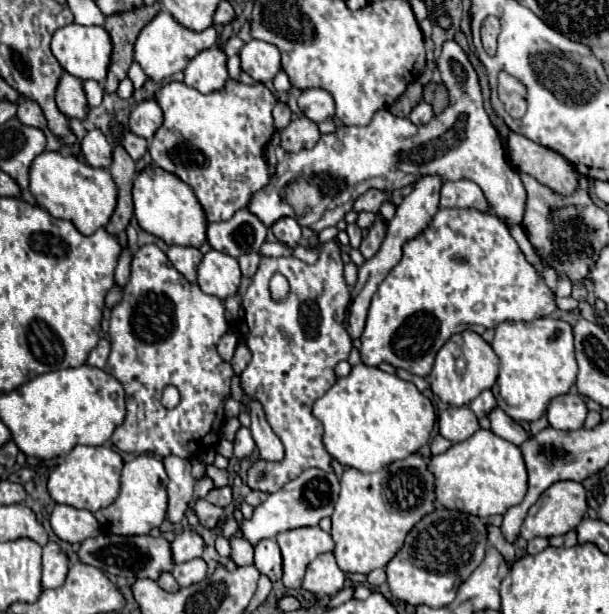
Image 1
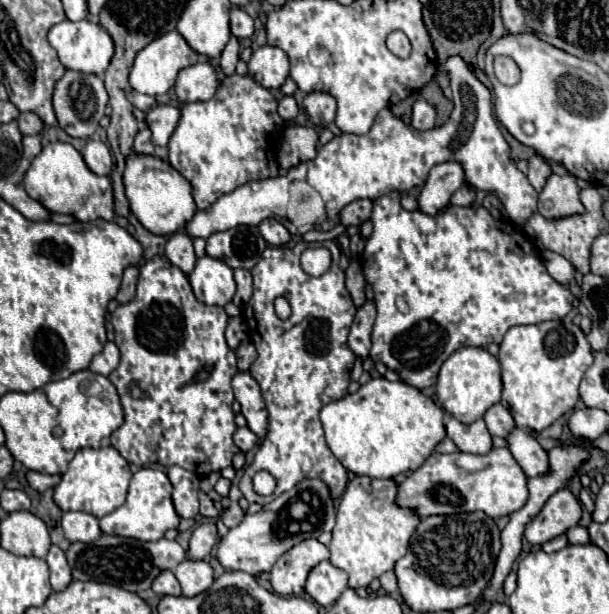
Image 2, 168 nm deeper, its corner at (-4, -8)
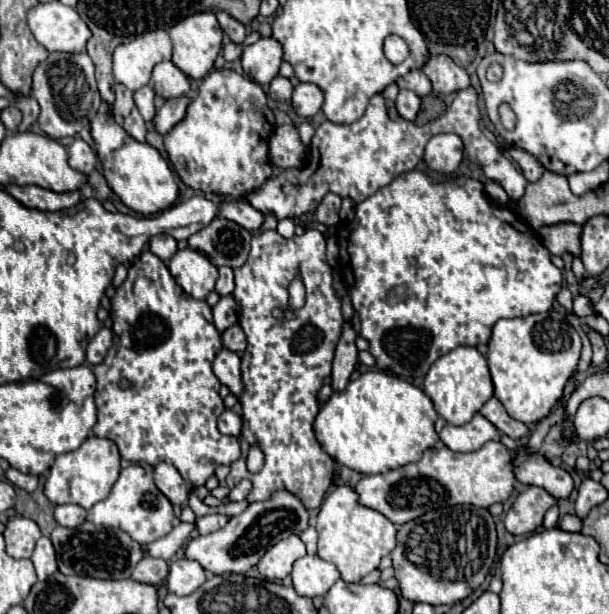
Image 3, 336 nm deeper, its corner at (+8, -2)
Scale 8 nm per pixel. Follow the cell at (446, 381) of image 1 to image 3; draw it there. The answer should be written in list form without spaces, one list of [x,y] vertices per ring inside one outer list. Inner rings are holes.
[[[456,347],[434,361],[426,379],[424,393],[432,399],[440,417],[444,417],[450,425],[464,425],[472,419],[474,413],[494,395],[492,377],[488,371],[486,357],[476,347]]]

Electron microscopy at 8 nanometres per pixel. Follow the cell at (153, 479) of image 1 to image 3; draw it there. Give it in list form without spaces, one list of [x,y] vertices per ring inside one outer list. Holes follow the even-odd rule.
[[[130,465],[120,471],[120,477],[114,483],[110,495],[104,501],[96,503],[88,511],[86,519],[92,521],[94,525],[108,525],[108,527],[124,529],[134,541],[144,545],[144,543],[152,543],[172,531],[174,511],[172,511],[170,501],[154,485],[154,481],[150,477],[146,477],[144,469],[140,465]]]

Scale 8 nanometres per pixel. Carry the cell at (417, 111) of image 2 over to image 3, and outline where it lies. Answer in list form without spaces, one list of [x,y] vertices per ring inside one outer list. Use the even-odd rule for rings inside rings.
[[[402,89],[398,93],[398,99],[396,99],[396,109],[398,109],[400,117],[404,117],[408,121],[414,121],[418,111],[420,111],[420,97],[414,91]]]

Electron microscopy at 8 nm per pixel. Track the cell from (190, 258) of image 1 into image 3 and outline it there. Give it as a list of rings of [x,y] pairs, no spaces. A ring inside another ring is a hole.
[[[156,235],[150,239],[150,251],[158,255],[162,261],[170,261],[172,255],[178,251],[176,249],[176,239],[170,235]]]

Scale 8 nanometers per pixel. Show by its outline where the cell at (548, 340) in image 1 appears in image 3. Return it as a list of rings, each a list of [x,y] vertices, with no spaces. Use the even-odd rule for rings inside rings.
[[[546,311],[520,319],[496,321],[486,353],[494,397],[504,405],[512,419],[526,425],[538,423],[560,401],[568,377],[578,367],[580,351],[582,339],[564,313]]]

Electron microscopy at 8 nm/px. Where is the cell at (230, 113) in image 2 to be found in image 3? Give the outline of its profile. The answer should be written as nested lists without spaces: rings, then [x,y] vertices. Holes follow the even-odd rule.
[[[214,69],[202,79],[200,93],[194,101],[190,101],[184,119],[176,123],[168,135],[164,135],[164,147],[172,167],[176,163],[176,173],[184,185],[192,187],[194,191],[204,191],[206,195],[214,193],[220,197],[238,199],[246,191],[260,187],[272,175],[272,165],[268,159],[268,139],[272,129],[274,113],[268,109],[268,99],[262,87],[230,69]]]

